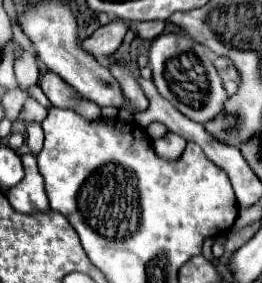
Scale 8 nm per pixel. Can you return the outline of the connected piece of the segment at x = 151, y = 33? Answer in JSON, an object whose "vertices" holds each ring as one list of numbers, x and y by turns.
{"vertices":[[126,21,140,39,156,39,164,31,164,21]]}

